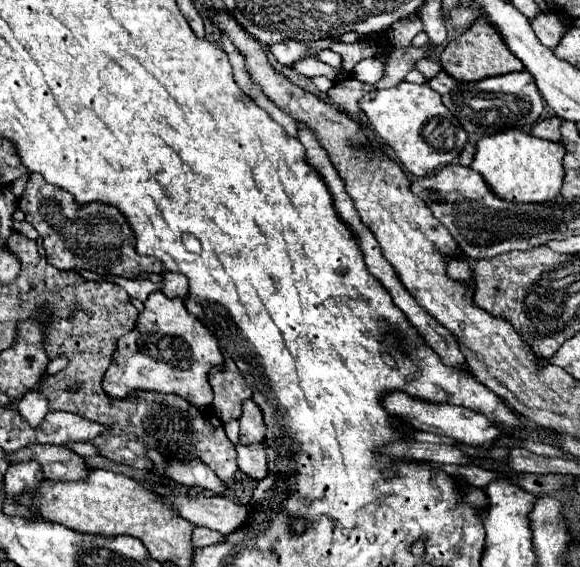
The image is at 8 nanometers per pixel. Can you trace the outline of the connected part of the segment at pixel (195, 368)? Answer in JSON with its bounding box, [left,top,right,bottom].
[103,290,223,406]

